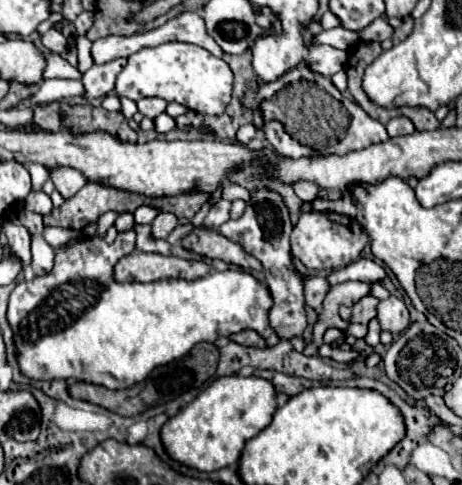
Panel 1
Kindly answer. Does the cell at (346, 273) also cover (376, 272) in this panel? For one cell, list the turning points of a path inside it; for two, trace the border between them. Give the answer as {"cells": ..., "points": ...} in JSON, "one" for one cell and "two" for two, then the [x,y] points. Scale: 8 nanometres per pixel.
{"cells":"one","points":[[361,272]]}

